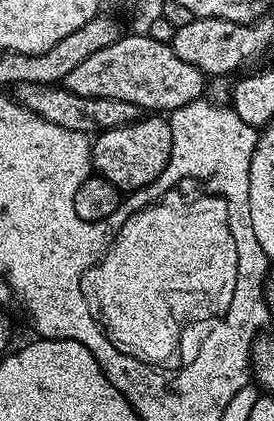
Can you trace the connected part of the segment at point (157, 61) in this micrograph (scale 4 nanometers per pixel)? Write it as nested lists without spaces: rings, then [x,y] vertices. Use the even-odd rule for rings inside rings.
[[[147,34],[121,35],[120,39],[106,46],[106,50],[96,51],[76,69],[70,70],[62,84],[74,94],[82,94],[82,98],[114,98],[118,102],[134,102],[152,114],[170,114],[201,99],[206,92],[204,73],[190,66],[190,62],[182,62],[182,58],[174,54],[171,44],[158,42]]]

